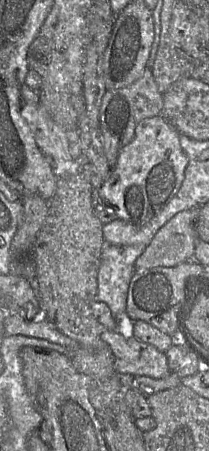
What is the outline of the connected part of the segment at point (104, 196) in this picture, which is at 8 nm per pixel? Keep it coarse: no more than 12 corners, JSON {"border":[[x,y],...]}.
{"border":[[162,115],[141,120],[99,190],[142,227],[179,190],[188,158]]}

